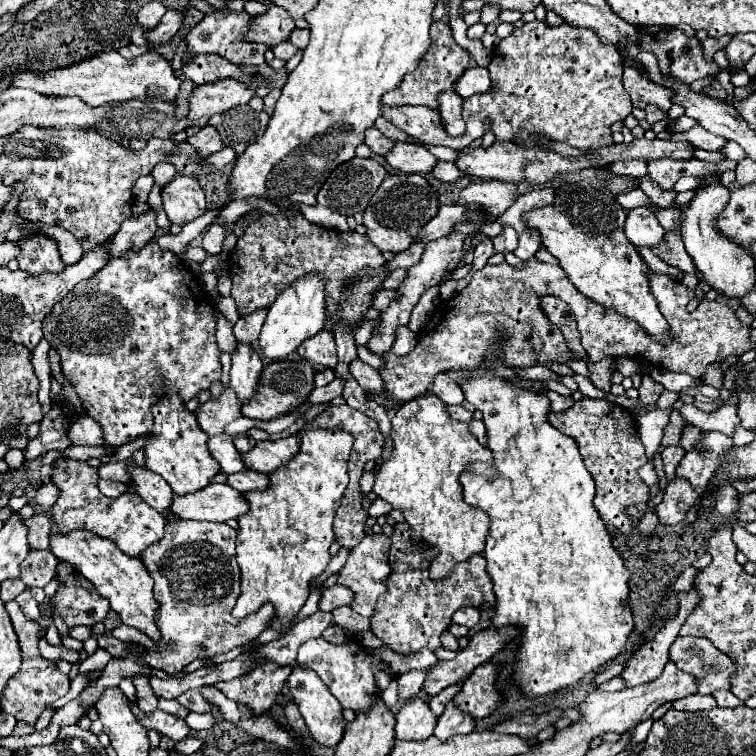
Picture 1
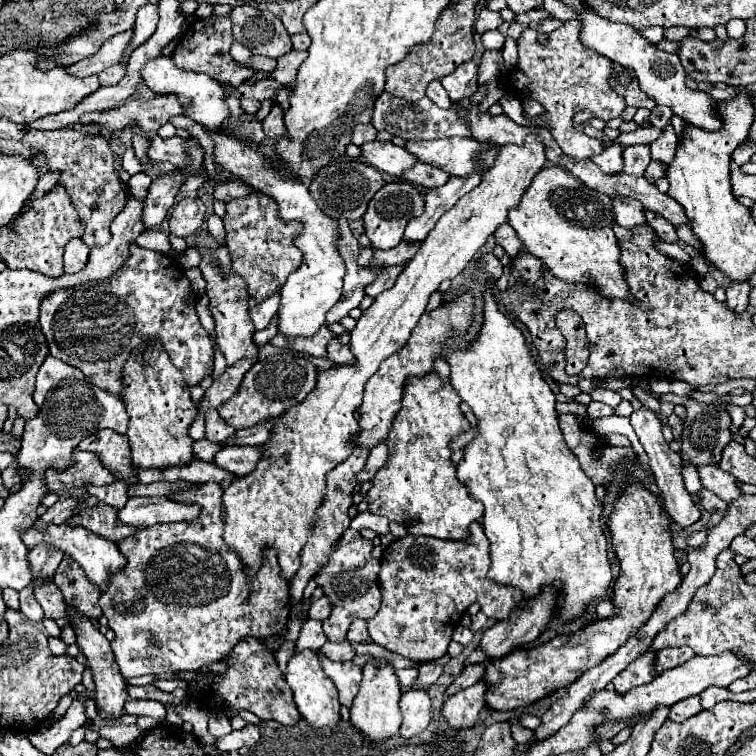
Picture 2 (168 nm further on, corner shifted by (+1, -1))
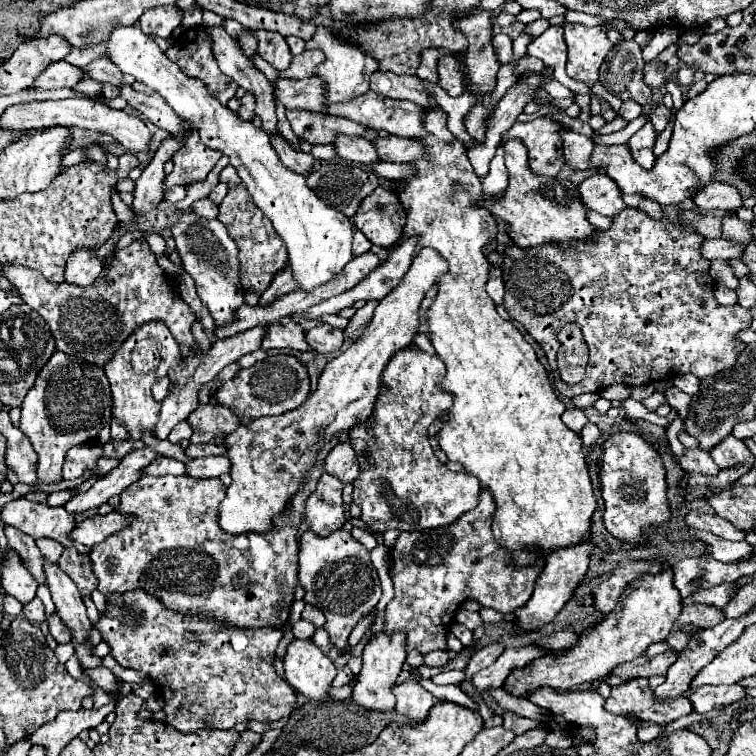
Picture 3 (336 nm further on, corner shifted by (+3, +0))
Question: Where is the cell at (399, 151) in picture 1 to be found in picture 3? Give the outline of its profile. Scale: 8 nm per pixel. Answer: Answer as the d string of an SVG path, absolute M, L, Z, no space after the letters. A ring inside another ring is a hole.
M339 133L335 137L333 145L335 145L335 151L337 151L337 155L341 159L355 161L355 163L363 163L363 165L369 165L373 161L379 161L377 159L377 153L373 153L371 141L367 141L363 137L351 137L351 135Z

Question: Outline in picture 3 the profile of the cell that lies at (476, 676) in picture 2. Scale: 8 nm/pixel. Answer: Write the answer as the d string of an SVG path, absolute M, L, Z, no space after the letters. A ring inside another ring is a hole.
M493 643L493 645L489 645L489 647L483 647L483 649L475 651L475 655L471 657L471 661L469 661L467 669L465 669L467 679L471 679L477 671L489 667L489 665L501 655L501 651L503 651L503 645L501 645L501 643Z

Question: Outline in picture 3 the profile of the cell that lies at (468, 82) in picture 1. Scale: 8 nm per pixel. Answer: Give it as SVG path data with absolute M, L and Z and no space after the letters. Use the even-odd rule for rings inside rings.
M441 53L437 63L437 73L439 73L439 87L445 89L451 97L459 97L461 93L465 93L463 71L457 57L449 53Z

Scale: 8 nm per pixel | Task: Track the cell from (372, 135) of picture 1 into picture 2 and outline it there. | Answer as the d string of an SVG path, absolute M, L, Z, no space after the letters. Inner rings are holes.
M363 124L363 126L355 126L351 142L357 144L357 146L361 146L365 142L373 142L375 138L377 138L377 130L371 124Z

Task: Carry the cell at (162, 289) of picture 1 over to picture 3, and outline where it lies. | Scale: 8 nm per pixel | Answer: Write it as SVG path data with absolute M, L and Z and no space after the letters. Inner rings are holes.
M137 239L131 245L127 245L125 249L117 251L113 261L107 267L103 267L97 281L85 289L81 289L79 285L69 285L67 281L51 283L37 269L29 269L23 265L1 265L1 273L19 291L23 303L27 303L37 313L41 313L41 317L51 327L51 333L57 341L57 349L63 353L79 353L85 361L93 361L95 365L105 365L113 357L113 353L123 345L123 341L137 327L141 327L143 323L149 323L149 321L163 321L169 327L169 331L173 333L173 337L177 339L177 343L181 343L185 347L195 347L195 343L193 343L195 339L191 335L191 323L195 321L195 315L185 301L171 295L171 283L169 283L167 275L163 273L163 269L157 265L155 255L151 253L145 239Z

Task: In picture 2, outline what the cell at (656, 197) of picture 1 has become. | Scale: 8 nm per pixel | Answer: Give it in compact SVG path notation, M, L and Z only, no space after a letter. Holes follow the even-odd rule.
M651 160L651 164L647 166L647 170L645 170L645 174L643 174L643 176L653 184L657 178L665 176L665 168L663 168L659 162L653 162L653 160Z

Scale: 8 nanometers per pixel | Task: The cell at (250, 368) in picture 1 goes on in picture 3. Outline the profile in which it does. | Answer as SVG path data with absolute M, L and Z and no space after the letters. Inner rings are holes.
M197 213L179 215L179 219L171 225L171 233L177 243L177 253L183 261L183 267L193 277L197 285L197 293L201 301L209 307L215 325L227 325L229 321L233 321L233 309L245 303L243 293L237 289L239 261L237 261L235 241L231 241L225 225L221 225L219 219L205 219L199 217Z

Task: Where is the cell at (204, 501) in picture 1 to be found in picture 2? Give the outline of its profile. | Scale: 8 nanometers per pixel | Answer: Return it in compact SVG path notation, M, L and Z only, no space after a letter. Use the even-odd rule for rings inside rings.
M167 496L153 498L129 498L121 508L121 522L129 522L133 526L153 526L159 522L181 522L193 520L201 516L201 506L197 502L177 502Z

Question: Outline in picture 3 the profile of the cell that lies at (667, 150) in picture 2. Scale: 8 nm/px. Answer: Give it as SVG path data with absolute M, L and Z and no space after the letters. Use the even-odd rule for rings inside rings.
M657 103L649 113L649 121L655 125L657 133L661 133L667 127L669 117L671 117L671 109L667 109L663 103Z

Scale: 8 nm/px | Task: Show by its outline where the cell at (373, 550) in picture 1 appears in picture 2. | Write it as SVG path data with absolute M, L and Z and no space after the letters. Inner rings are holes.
M347 528L337 544L337 550L331 554L327 566L323 566L317 574L317 584L323 584L325 594L333 602L331 616L323 620L323 630L327 640L341 640L341 636L345 636L349 624L355 618L369 620L379 610L379 586L377 586L379 560L371 556L371 550L373 550L371 540L363 538L359 530Z

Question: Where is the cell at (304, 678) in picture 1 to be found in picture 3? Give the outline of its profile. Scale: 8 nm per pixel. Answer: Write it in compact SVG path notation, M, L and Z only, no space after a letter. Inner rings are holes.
M293 639L283 657L285 681L309 699L323 699L337 673L333 661L309 639Z

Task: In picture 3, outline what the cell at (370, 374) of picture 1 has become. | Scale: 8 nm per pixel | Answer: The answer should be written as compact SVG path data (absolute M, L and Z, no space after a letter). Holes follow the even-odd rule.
M317 325L305 331L305 341L317 353L331 353L343 347L343 331L331 325Z

